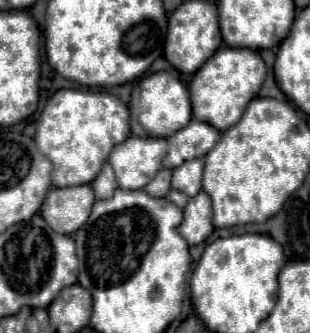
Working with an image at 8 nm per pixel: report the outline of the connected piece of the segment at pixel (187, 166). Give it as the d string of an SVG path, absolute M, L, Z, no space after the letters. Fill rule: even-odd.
M202 159L184 161L180 167L176 167L172 171L172 189L178 189L178 191L186 193L188 197L194 197L202 187L202 183L200 183L202 167L204 167Z

